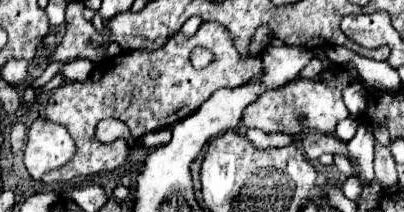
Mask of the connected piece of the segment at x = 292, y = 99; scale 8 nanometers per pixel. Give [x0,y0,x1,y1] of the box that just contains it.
[241,66,349,134]

